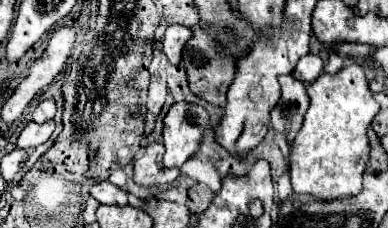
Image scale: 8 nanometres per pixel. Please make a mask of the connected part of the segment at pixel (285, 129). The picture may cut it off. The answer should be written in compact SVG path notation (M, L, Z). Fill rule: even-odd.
M292 76L280 78L280 84L282 96L280 102L270 112L270 126L276 132L282 132L286 136L286 142L290 144L302 126L310 98L306 94L306 86Z

